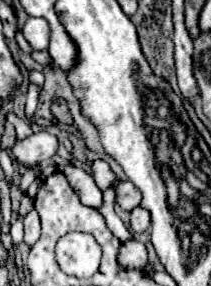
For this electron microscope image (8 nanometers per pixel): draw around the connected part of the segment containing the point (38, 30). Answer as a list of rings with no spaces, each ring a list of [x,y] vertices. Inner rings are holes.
[[[29,18],[23,26],[25,40],[33,46],[33,50],[47,50],[49,48],[49,24],[41,18]]]

